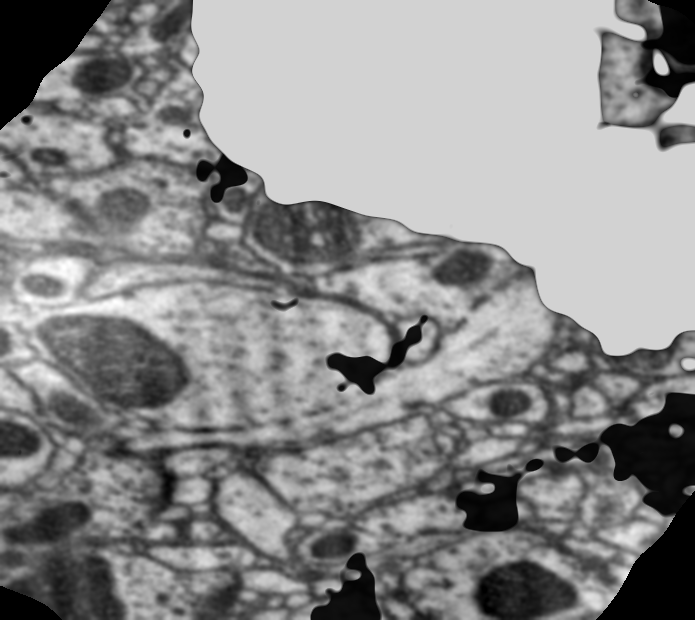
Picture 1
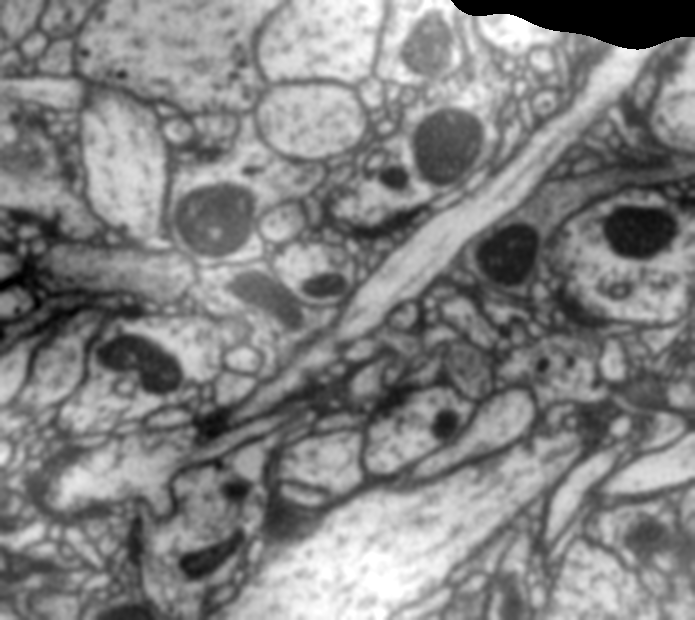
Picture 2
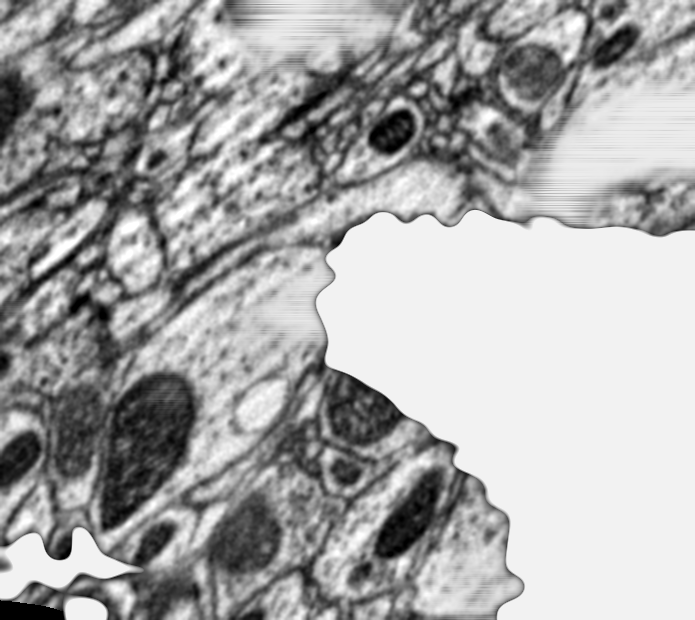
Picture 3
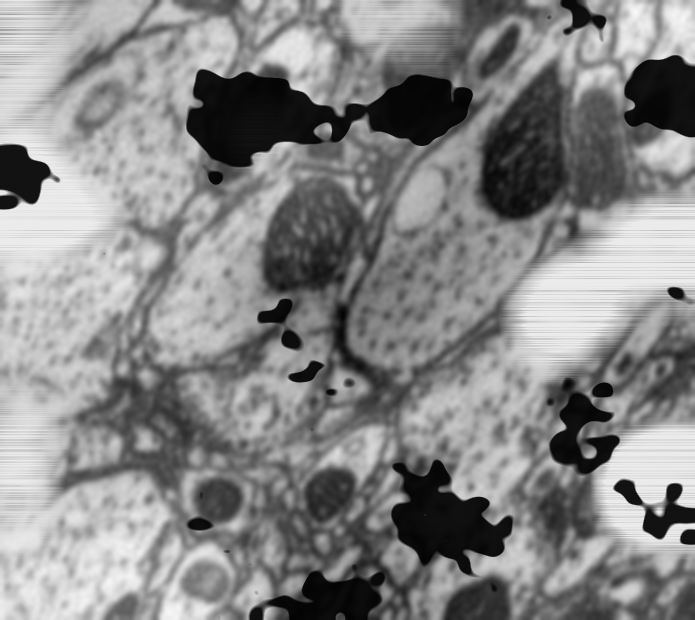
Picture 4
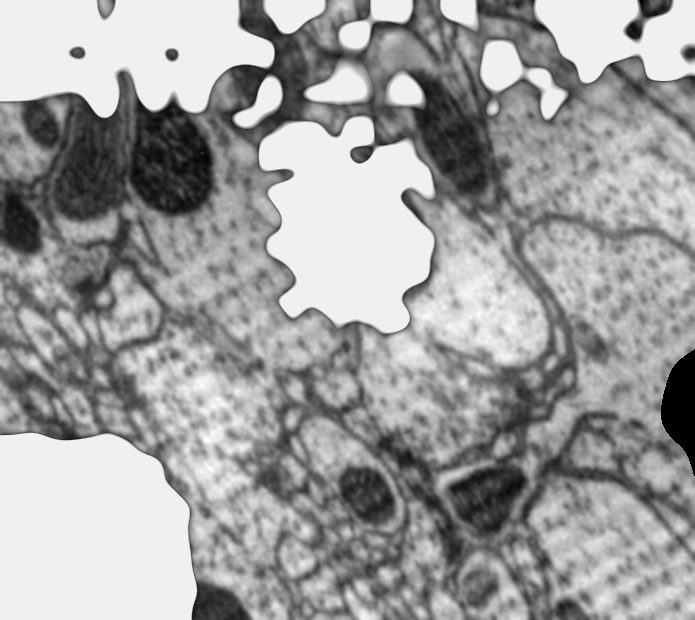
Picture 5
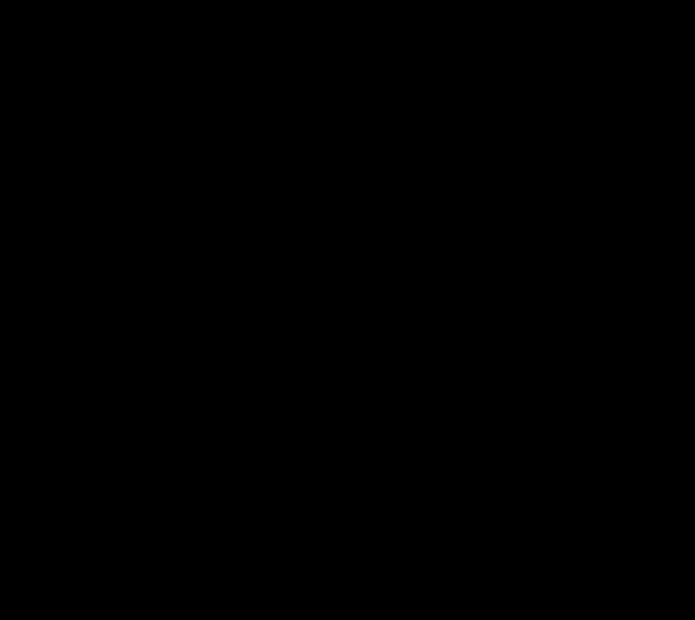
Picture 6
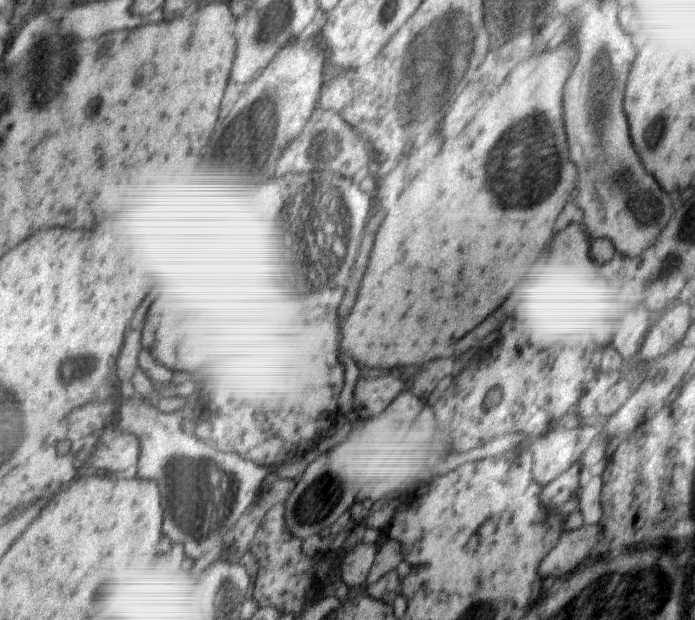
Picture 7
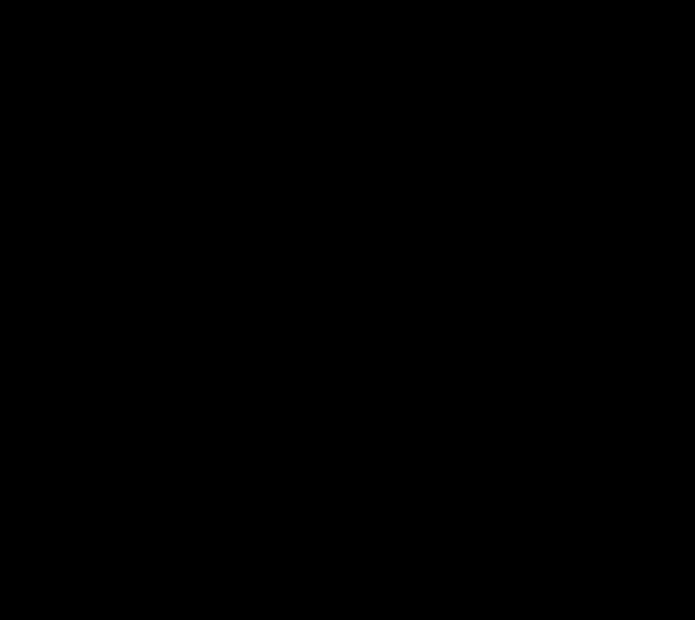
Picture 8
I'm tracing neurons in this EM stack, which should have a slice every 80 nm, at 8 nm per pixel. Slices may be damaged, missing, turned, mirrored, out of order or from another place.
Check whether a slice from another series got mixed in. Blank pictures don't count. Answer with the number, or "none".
2

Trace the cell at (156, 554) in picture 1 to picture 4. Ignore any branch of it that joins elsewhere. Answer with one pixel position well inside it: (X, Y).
(641, 336)

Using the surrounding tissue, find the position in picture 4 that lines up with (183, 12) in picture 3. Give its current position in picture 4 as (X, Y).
(553, 580)

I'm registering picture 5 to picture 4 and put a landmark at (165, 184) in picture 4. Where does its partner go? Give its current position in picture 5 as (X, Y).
(529, 184)

